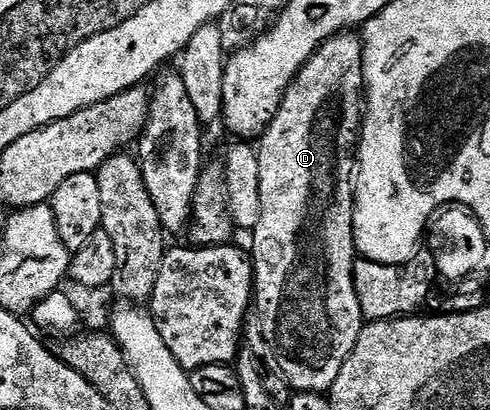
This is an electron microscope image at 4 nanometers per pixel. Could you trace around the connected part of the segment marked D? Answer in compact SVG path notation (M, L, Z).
M344 31L335 34L316 53L303 64L303 70L293 79L283 95L283 102L277 115L271 120L271 125L258 138L257 152L259 155L259 170L261 171L261 219L253 231L255 237L251 241L249 256L255 267L255 292L253 305L259 308L259 317L263 320L263 333L275 344L274 364L285 375L292 390L300 393L326 394L332 383L337 379L345 359L353 351L363 326L361 303L357 299L353 271L357 260L355 247L355 199L353 196L353 174L357 169L357 150L365 116L365 86L363 84L363 42L358 34Z

